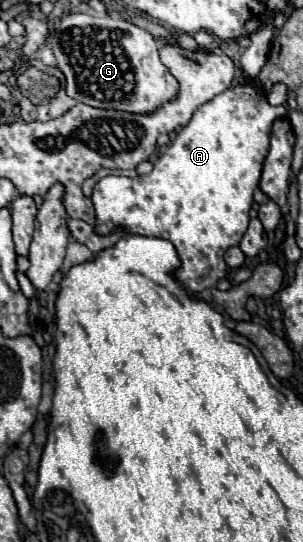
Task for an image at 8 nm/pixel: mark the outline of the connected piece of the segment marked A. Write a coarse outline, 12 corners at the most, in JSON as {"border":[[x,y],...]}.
{"border":[[253,83],[213,97],[95,231],[171,241],[193,293],[227,275],[271,125]]}

